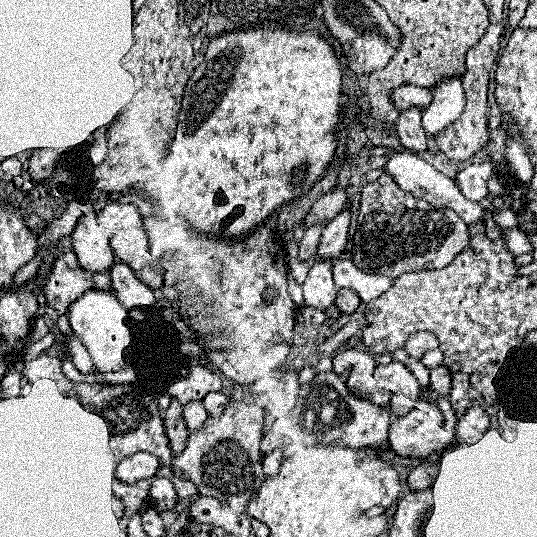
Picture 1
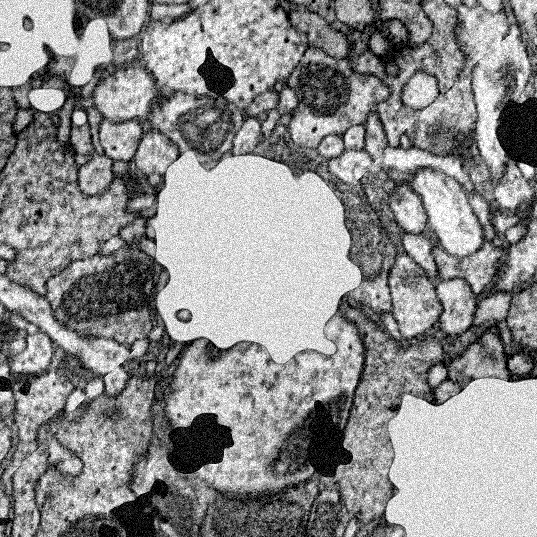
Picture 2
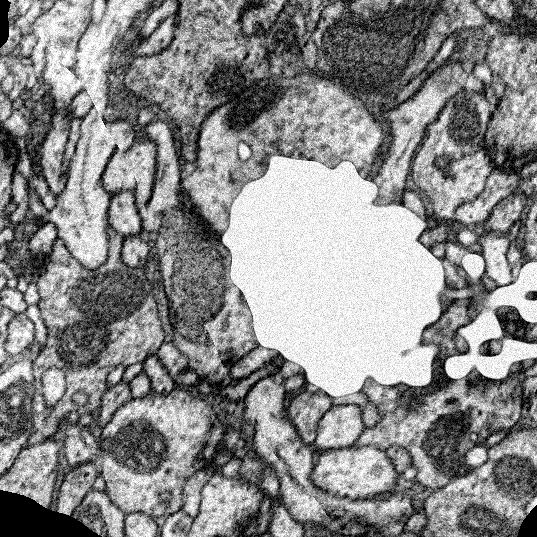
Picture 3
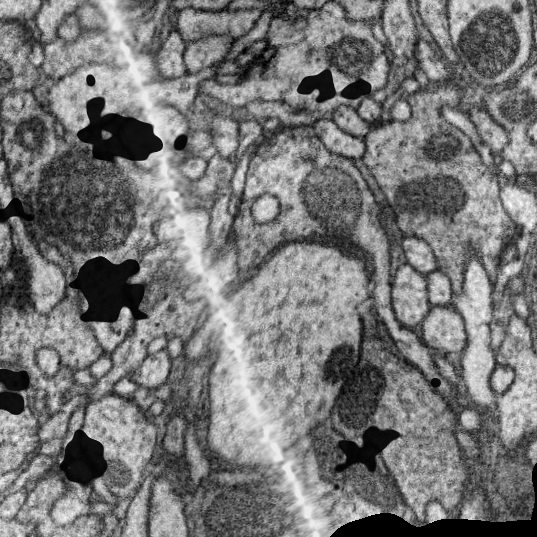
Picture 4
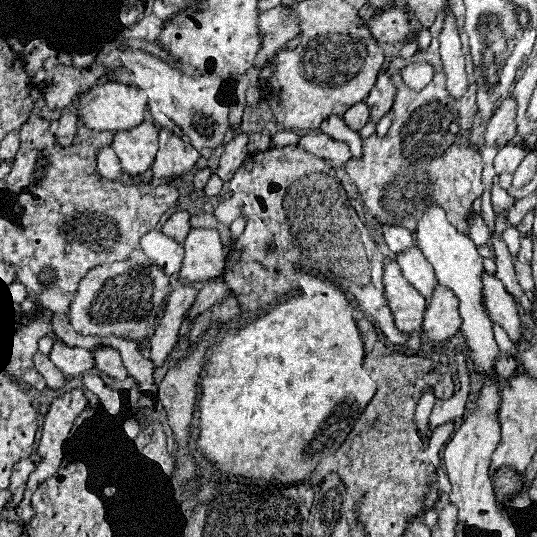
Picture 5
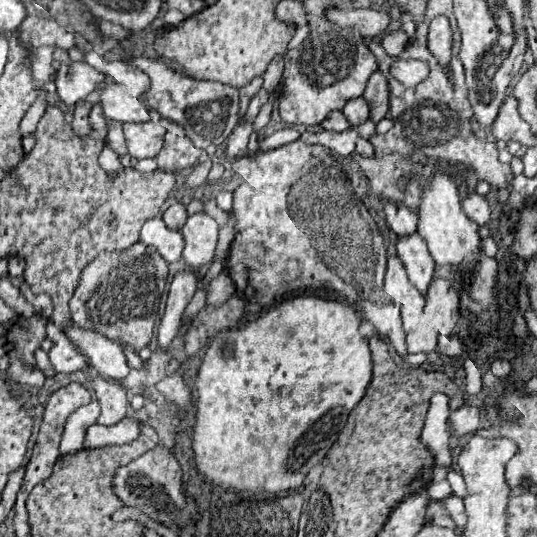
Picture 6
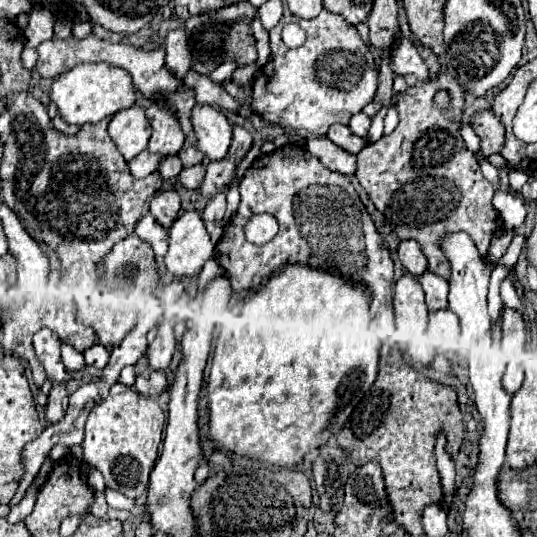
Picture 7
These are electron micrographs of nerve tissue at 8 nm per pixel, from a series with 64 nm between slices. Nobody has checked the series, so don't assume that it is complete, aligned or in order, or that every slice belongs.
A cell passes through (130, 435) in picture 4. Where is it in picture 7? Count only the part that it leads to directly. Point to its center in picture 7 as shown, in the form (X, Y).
(122, 437)

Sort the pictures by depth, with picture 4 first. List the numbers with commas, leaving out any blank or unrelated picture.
4, 7, 3, 5, 6, 1, 2

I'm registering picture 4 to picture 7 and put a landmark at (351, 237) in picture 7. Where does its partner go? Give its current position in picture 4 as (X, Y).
(351, 218)

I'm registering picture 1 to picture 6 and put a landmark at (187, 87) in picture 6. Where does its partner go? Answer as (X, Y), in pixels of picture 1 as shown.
(351, 439)

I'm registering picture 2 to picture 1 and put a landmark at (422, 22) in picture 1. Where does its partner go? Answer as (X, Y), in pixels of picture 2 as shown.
(96, 486)

